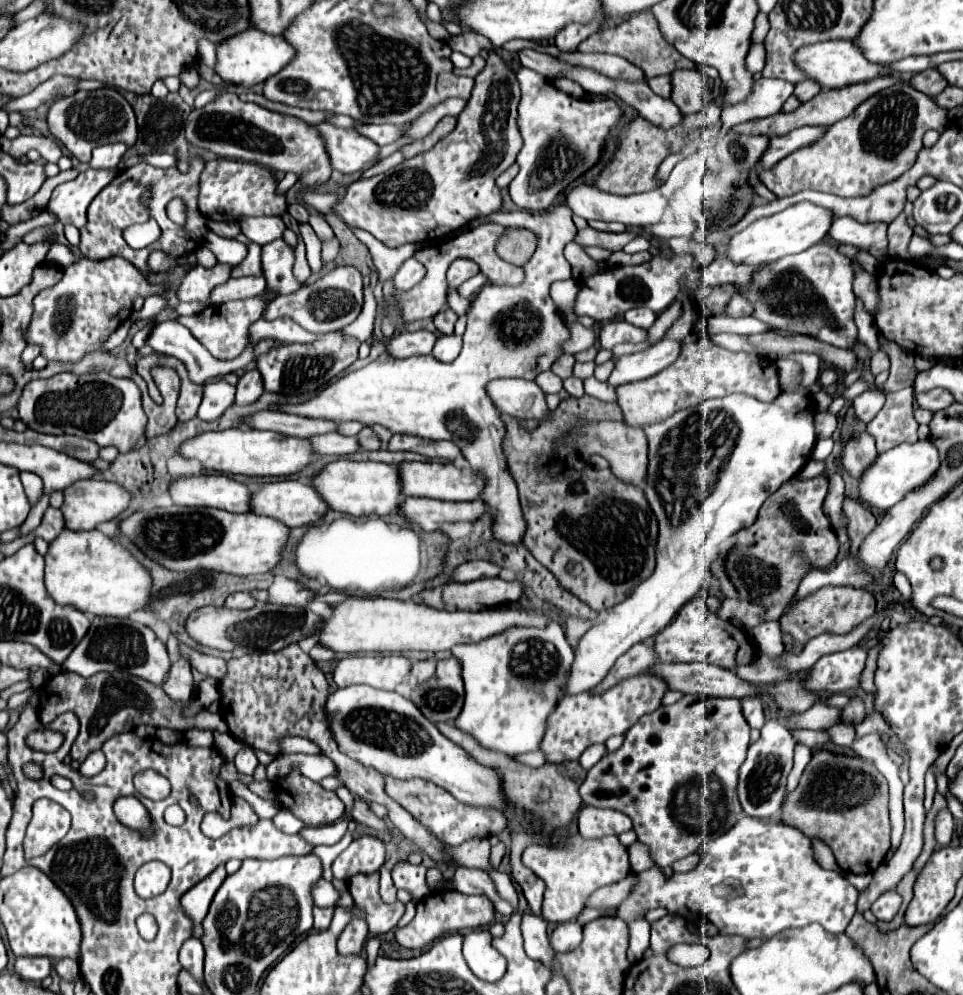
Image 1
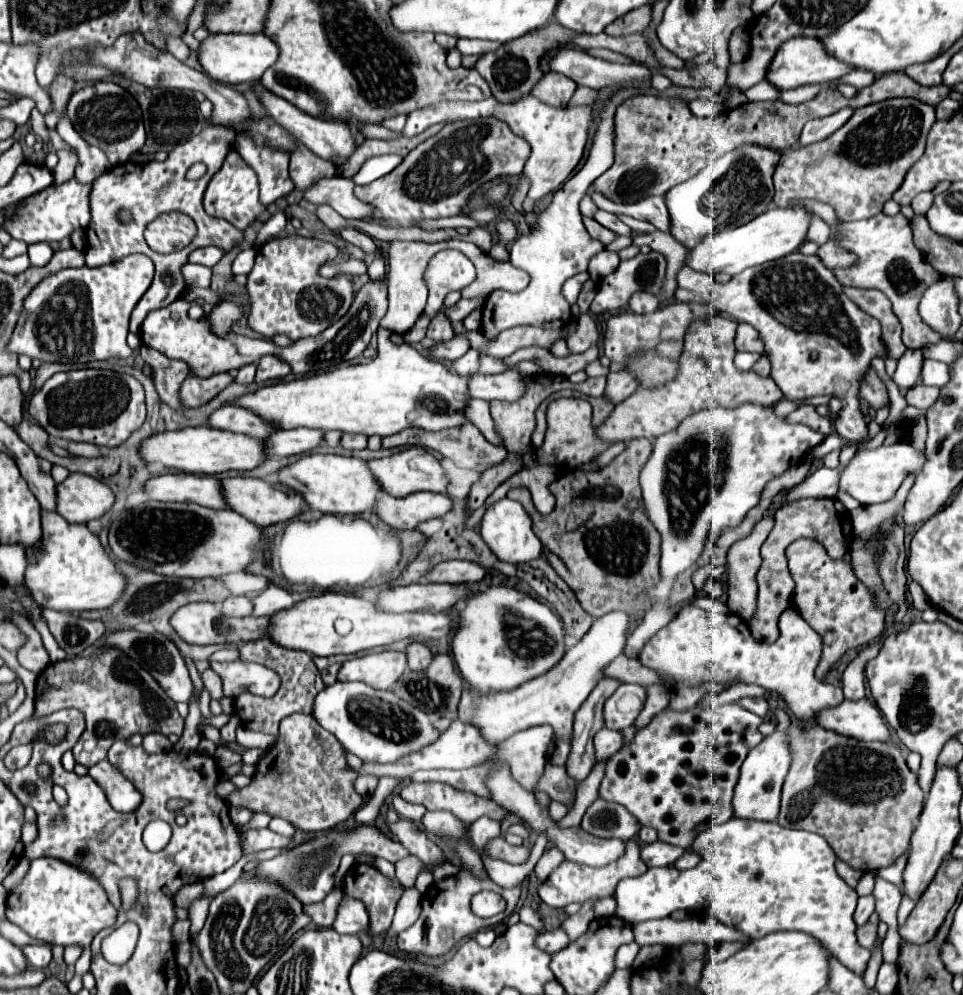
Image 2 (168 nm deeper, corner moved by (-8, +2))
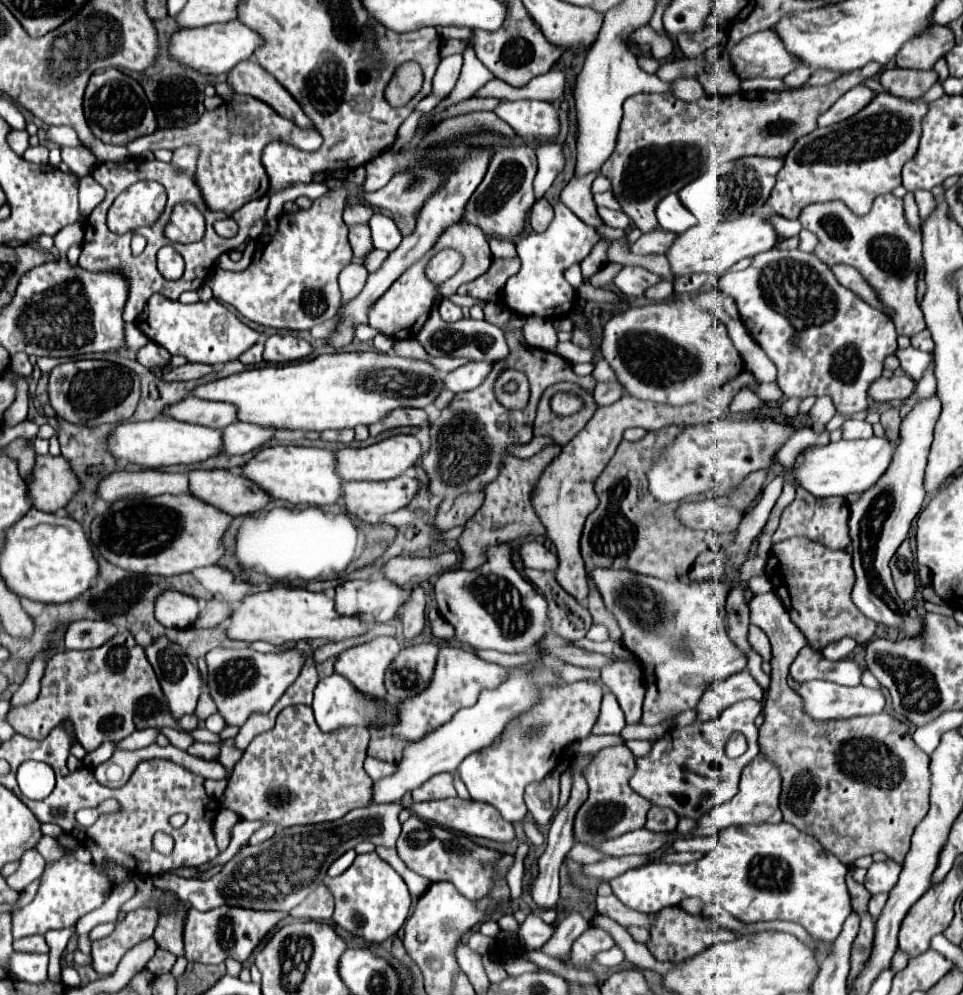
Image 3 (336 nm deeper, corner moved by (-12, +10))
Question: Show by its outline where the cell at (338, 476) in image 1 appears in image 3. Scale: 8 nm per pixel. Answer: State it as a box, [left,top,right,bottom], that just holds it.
[244,445,344,505]

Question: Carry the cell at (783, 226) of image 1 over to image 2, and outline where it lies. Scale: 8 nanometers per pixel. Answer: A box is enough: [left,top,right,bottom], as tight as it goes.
[684,207,812,275]

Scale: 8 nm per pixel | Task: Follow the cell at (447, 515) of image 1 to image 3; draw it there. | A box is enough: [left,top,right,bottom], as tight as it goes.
[344,475,420,523]

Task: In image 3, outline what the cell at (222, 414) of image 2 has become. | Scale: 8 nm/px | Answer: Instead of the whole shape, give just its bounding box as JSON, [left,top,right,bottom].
[168,397,238,429]

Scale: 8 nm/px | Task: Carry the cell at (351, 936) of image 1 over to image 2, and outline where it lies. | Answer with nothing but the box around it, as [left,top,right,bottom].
[332,897,368,935]

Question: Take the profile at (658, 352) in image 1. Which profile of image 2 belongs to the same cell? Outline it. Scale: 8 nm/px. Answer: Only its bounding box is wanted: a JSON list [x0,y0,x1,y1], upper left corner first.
[604,371,638,405]

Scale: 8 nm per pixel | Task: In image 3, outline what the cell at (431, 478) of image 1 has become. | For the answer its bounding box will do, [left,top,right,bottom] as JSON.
[336,435,422,481]

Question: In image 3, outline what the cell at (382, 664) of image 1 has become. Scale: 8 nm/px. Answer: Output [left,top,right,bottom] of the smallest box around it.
[334,637,402,697]

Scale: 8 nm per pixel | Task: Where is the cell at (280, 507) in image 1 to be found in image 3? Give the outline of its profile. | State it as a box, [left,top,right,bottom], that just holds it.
[190,469,272,515]

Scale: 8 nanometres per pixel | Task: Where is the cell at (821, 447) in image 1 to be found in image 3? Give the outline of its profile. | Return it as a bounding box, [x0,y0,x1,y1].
[842,419,873,439]

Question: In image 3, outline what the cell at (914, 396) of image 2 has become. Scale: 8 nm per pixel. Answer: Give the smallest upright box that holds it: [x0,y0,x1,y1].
[868,375,916,401]

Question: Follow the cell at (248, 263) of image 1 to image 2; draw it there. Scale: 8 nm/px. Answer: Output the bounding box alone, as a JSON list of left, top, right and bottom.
[248,235,352,341]

